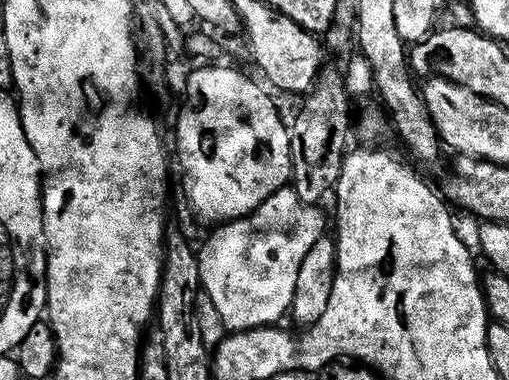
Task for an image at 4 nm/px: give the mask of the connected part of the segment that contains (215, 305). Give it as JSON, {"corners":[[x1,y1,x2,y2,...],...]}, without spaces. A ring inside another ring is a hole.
{"corners":[[287,186,271,195,245,219,233,219,231,223,217,226,213,230,216,232,205,241,204,248,201,246,198,251,200,286,203,293,196,299,196,323,202,329,202,341,206,346,214,349,224,340,224,319,231,315,231,330,237,332,251,331,253,327,271,327,279,324,279,319,291,312,302,261,306,261,306,253,310,253,310,249,314,249,314,245,318,245,318,241,325,238,327,231,324,230,327,227,329,230,330,227,329,220,328,223,324,220,320,210,319,206,304,204,296,190]]}

